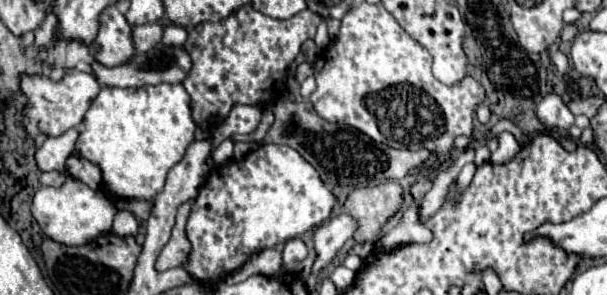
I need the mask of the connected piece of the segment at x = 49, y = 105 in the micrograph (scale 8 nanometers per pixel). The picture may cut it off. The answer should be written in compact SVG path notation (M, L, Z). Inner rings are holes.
M21 73L21 91L27 99L21 115L25 131L31 139L45 133L47 137L59 137L67 129L75 129L81 125L85 111L89 109L91 101L97 97L101 85L89 73L69 73L63 75L61 81L51 81L45 75L27 75Z

